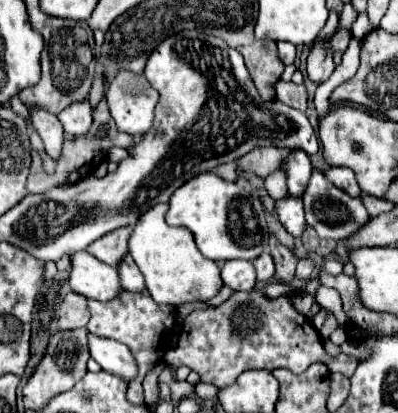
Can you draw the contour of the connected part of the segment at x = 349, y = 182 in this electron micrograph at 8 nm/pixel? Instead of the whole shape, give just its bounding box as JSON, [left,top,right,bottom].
[325,167,361,195]

